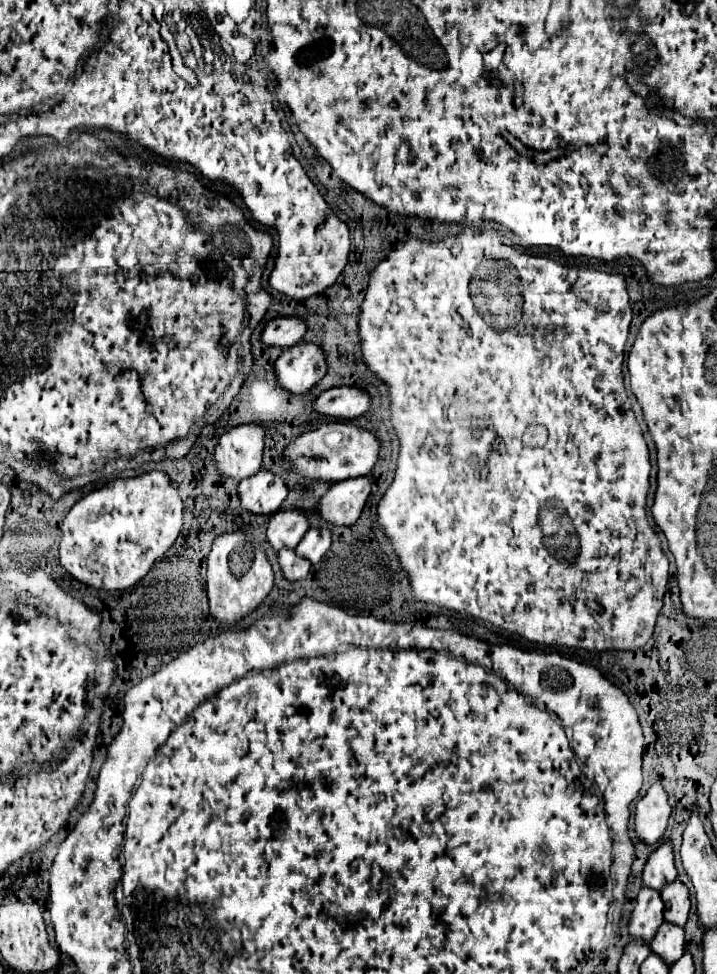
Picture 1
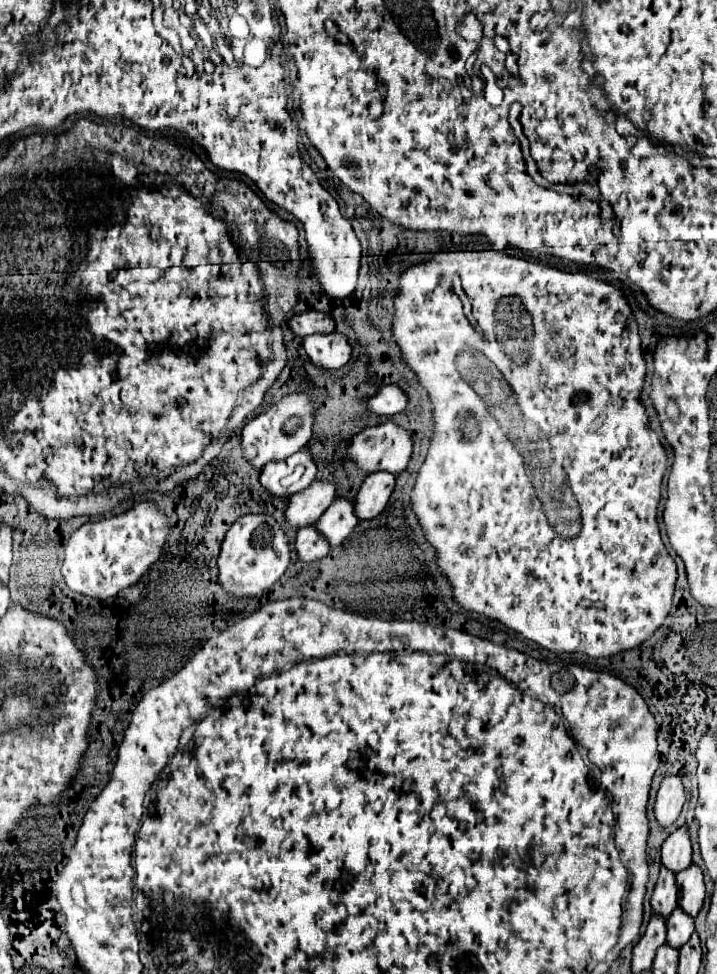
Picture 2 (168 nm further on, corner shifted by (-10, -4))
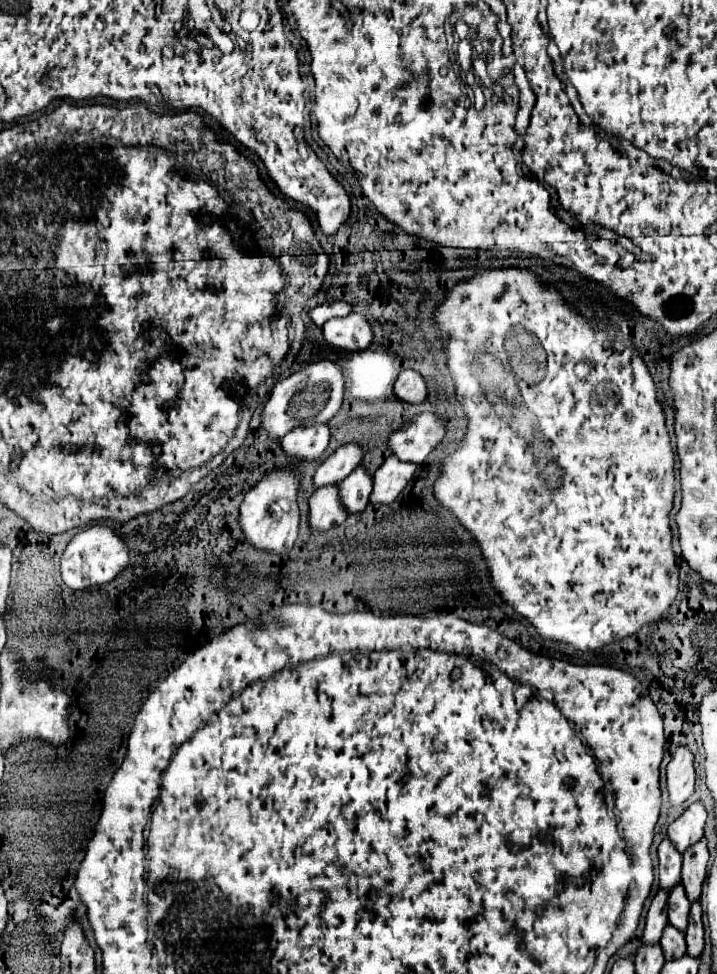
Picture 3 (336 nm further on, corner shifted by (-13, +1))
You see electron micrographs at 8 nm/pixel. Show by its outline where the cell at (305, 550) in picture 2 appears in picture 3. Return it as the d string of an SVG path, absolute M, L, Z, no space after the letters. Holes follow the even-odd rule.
M322 486L310 498L310 526L328 530L346 520L346 508L338 502L338 486Z

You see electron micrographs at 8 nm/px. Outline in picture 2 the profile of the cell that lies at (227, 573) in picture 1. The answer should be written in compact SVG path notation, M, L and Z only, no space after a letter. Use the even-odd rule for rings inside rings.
M243 515L231 525L221 543L221 553L217 559L219 583L227 593L239 599L255 597L265 593L275 585L275 581L279 581L289 561L291 553L287 545L287 535L285 531L281 531L275 519L269 515Z

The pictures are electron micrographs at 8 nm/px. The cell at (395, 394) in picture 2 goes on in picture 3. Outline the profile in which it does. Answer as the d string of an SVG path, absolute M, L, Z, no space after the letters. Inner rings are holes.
M402 370L394 384L394 392L408 404L420 404L428 396L428 384L416 370Z

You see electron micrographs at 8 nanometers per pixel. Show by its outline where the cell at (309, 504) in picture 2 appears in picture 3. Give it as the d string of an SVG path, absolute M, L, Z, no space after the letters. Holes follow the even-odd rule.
M356 442L342 444L332 456L328 456L320 468L314 474L314 486L326 486L326 484L338 484L350 474L358 464L362 462L362 446Z

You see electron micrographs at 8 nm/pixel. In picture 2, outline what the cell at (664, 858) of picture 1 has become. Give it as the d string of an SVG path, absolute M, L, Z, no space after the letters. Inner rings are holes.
M687 829L673 831L661 847L661 863L671 871L679 873L691 865L691 841Z

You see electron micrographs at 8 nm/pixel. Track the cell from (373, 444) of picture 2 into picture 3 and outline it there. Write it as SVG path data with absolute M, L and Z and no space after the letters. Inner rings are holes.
M424 412L418 414L414 420L404 422L400 430L390 434L388 446L400 460L422 464L426 456L442 442L444 434L444 422L436 414Z

